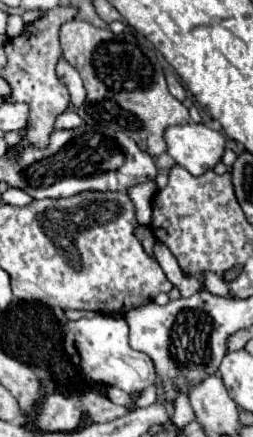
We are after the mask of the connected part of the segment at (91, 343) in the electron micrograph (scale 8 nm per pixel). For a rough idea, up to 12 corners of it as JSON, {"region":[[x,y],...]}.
{"region":[[124,317],[66,321],[80,371],[128,395],[156,383]]}

